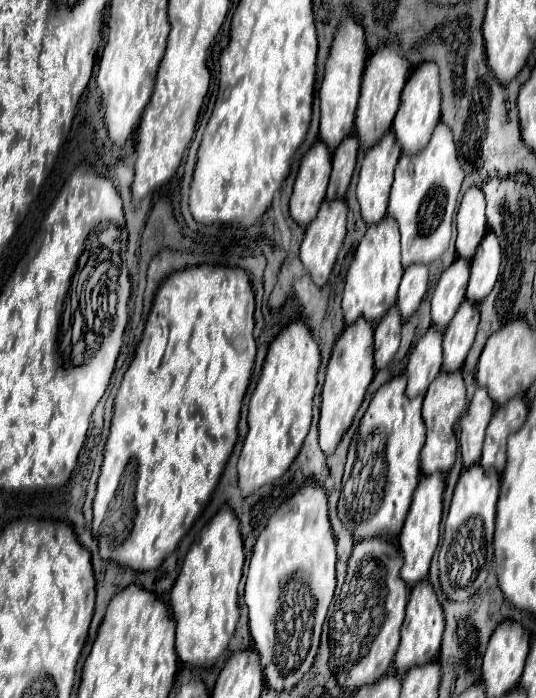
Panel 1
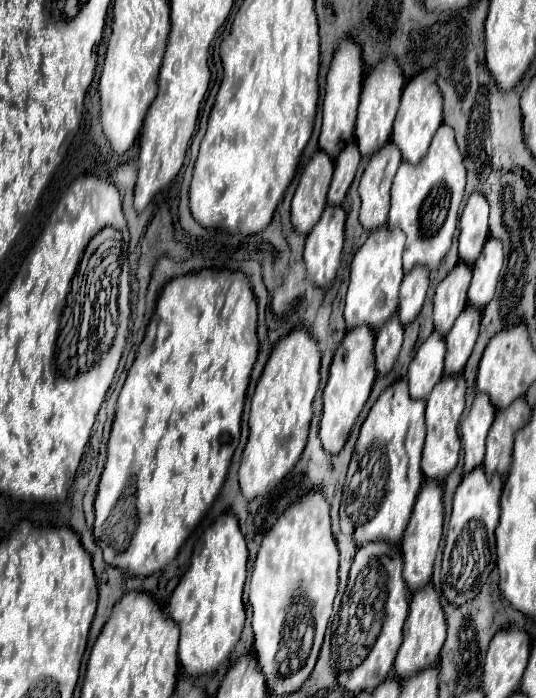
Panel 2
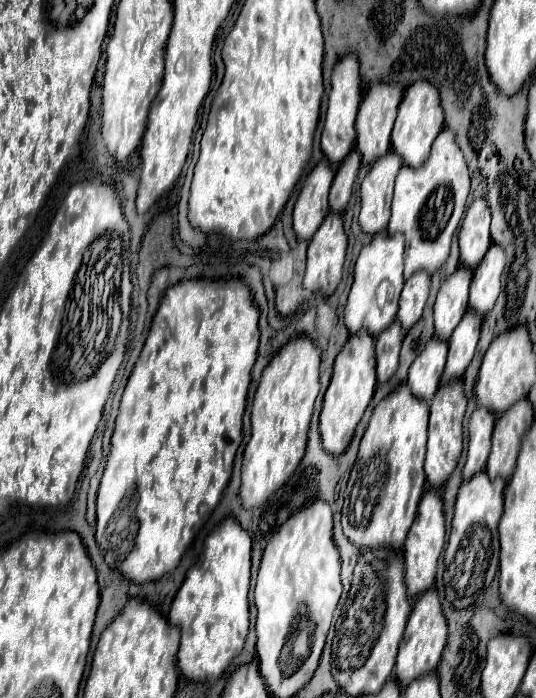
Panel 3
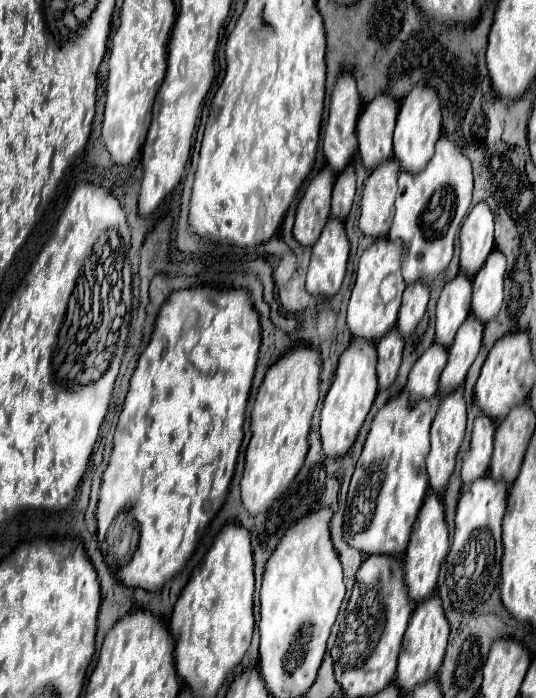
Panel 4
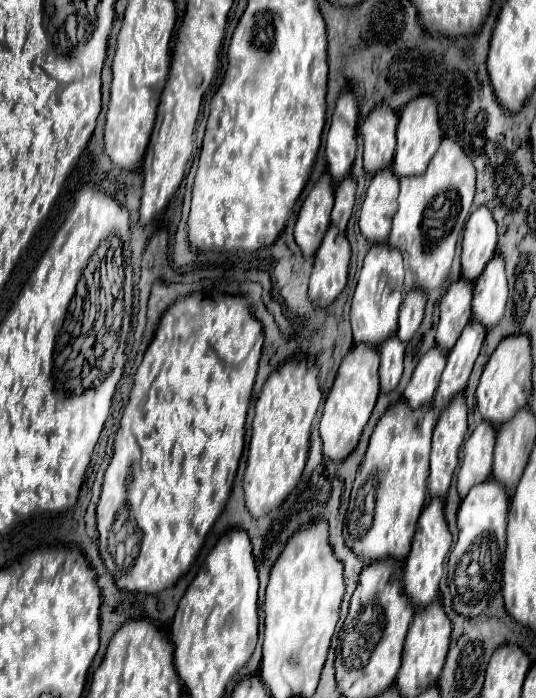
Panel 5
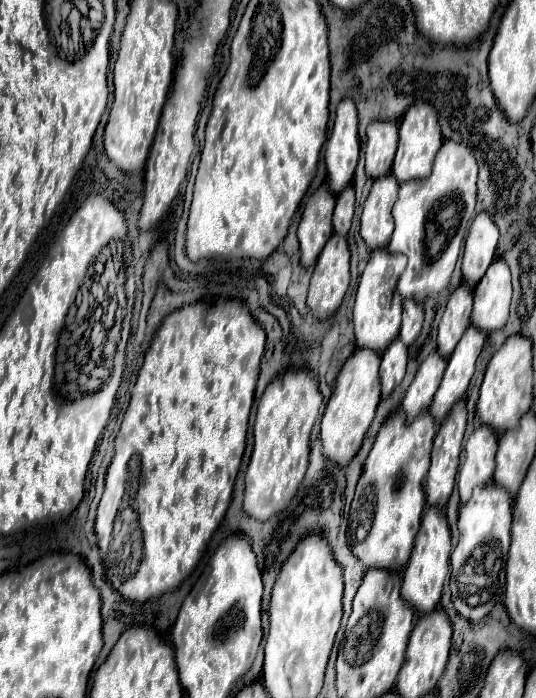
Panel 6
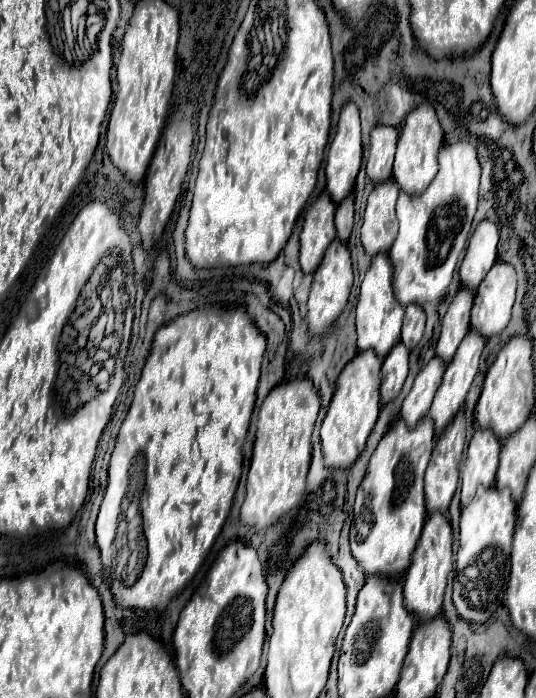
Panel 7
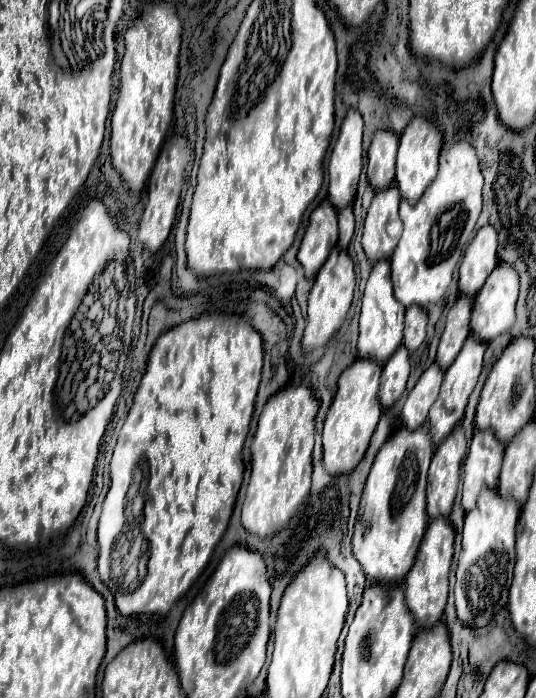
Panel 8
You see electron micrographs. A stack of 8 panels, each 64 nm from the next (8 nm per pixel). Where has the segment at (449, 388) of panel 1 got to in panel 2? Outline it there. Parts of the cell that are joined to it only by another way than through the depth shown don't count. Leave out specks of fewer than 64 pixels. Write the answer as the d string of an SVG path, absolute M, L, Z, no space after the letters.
M456 374L456 376L442 376L426 400L428 436L426 436L426 444L422 452L422 472L428 480L442 482L458 464L458 454L460 454L458 420L464 412L464 404L466 404L464 396L466 396L466 382L462 374Z

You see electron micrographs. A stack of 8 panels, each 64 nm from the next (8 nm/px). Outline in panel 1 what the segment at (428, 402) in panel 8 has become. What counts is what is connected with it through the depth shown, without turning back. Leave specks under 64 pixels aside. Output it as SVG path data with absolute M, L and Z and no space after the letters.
M430 326L428 332L410 350L406 366L408 374L406 394L410 398L424 394L428 384L440 372L440 366L442 366L442 330Z

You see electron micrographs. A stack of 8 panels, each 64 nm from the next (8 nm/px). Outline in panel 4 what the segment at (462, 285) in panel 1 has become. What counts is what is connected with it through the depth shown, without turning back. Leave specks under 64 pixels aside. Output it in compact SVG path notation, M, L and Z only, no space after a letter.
M462 270L442 288L436 304L436 342L444 344L446 348L452 344L458 326L470 314L470 296L472 280Z

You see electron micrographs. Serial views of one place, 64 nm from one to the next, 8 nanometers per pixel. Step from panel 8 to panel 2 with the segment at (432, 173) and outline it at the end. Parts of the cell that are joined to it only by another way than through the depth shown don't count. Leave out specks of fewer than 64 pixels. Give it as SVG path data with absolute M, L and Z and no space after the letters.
M426 68L424 72L414 76L402 92L402 104L392 130L392 142L400 148L402 158L406 162L418 164L418 160L426 154L430 140L440 124L442 124L442 96L436 84L436 68Z

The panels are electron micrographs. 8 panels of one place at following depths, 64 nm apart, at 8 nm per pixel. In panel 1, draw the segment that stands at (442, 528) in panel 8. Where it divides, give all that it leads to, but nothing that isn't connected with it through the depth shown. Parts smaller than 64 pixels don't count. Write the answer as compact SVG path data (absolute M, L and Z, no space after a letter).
M436 472L432 476L422 476L412 496L412 508L408 510L404 528L400 530L400 550L404 558L400 576L408 586L414 586L428 576L428 566L438 546L438 530L440 530L440 518L442 518L442 494L444 494L444 474Z

